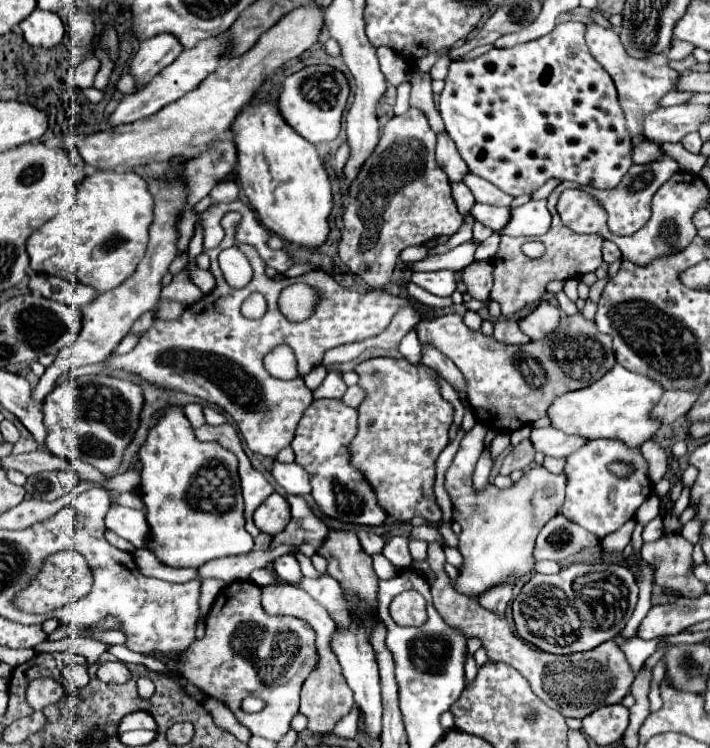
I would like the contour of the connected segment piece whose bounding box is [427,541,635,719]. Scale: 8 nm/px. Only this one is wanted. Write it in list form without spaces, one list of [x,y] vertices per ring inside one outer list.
[[[437,541],[429,543],[427,561],[437,575],[435,583],[431,585],[431,595],[433,595],[433,605],[437,607],[443,621],[447,621],[447,625],[455,627],[455,631],[463,633],[467,639],[471,639],[471,637],[481,639],[481,647],[487,651],[489,661],[505,663],[505,665],[517,669],[529,681],[533,693],[541,701],[545,701],[551,709],[557,709],[565,717],[583,719],[599,707],[621,703],[621,699],[629,693],[635,673],[631,671],[631,665],[627,663],[623,651],[617,647],[615,641],[601,643],[599,647],[595,647],[591,651],[575,653],[575,655],[541,653],[537,647],[523,641],[519,635],[515,635],[511,631],[511,625],[507,623],[505,615],[495,615],[491,611],[485,611],[477,599],[469,599],[455,591],[453,581],[443,571],[445,553],[443,553],[441,543],[437,543]]]

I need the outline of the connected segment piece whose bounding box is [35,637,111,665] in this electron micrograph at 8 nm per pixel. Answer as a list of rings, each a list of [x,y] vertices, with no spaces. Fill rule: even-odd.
[[[77,637],[77,639],[61,639],[61,641],[43,641],[39,647],[35,647],[35,653],[47,653],[47,651],[69,651],[69,653],[79,653],[87,659],[89,665],[95,665],[103,653],[109,651],[111,645],[87,639],[87,637]]]

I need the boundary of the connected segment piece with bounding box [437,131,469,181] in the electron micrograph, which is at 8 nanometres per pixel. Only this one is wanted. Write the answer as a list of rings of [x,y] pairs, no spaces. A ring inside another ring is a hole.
[[[445,131],[437,135],[437,163],[449,175],[449,181],[463,181],[465,173],[469,171],[455,143],[451,143],[451,137]]]

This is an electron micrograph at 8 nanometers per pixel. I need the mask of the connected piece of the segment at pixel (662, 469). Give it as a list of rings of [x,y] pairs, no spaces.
[[[647,441],[643,443],[641,447],[641,453],[645,457],[645,461],[649,463],[649,477],[653,483],[661,481],[665,475],[667,475],[667,453],[663,447],[659,447],[657,443],[653,441]]]

